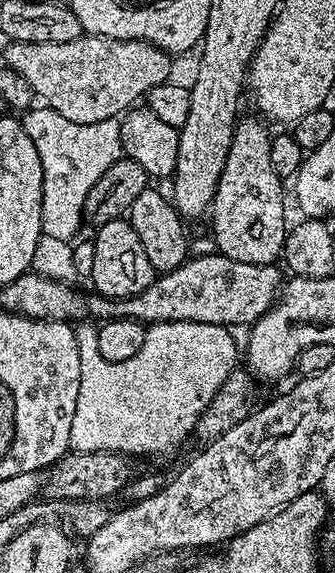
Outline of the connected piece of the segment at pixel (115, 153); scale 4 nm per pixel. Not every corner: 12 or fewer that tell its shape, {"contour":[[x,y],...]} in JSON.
{"contour":[[47,105],[22,122],[42,161],[40,230],[81,234],[86,197],[122,158],[116,119]]}

